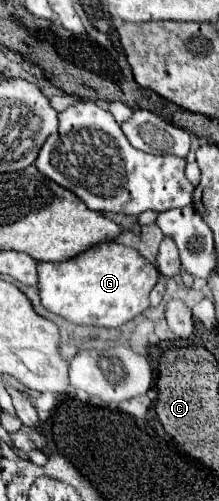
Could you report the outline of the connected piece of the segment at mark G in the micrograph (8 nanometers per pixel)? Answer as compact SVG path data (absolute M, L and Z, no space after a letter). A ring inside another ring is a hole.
M118 242L88 250L72 262L42 262L38 266L38 286L42 306L74 324L118 328L148 308L148 294L158 282L158 268L134 248Z

